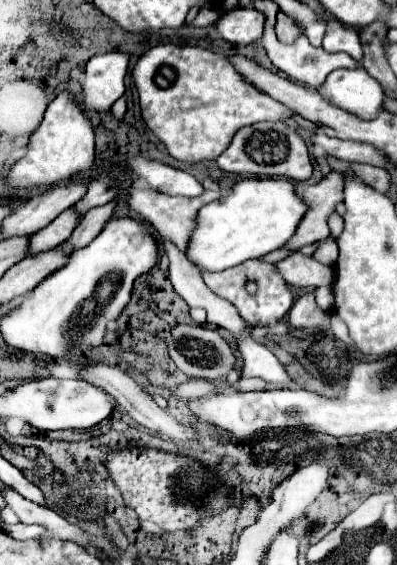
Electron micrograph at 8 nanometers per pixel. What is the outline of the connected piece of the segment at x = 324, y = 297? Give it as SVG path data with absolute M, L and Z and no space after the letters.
M317 287L317 289L315 289L315 299L317 299L317 305L319 305L323 311L331 311L331 307L333 307L331 287Z

